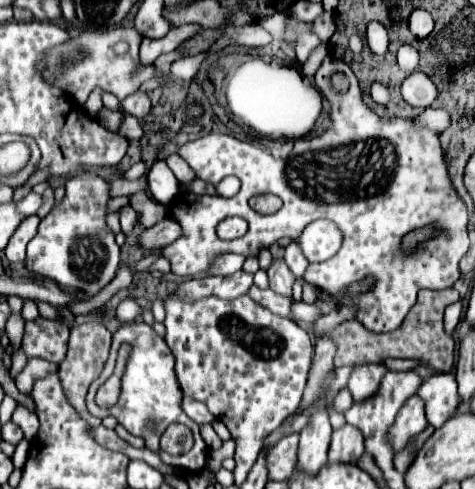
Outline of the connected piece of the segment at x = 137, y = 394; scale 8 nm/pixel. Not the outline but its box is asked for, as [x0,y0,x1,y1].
[86,324,208,470]

